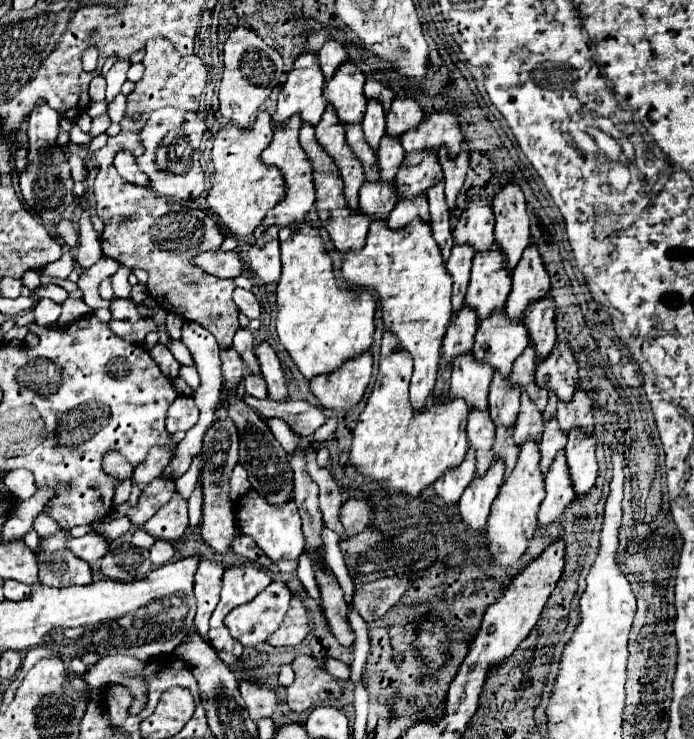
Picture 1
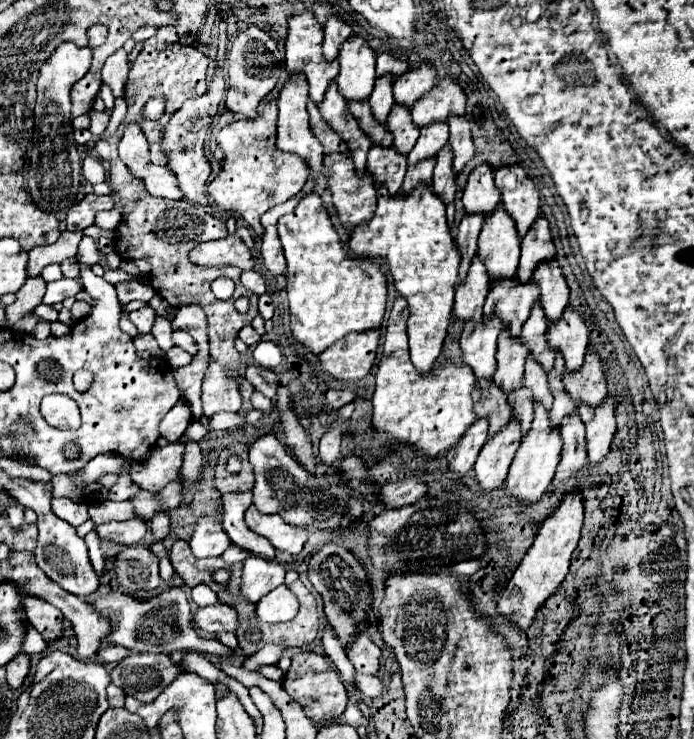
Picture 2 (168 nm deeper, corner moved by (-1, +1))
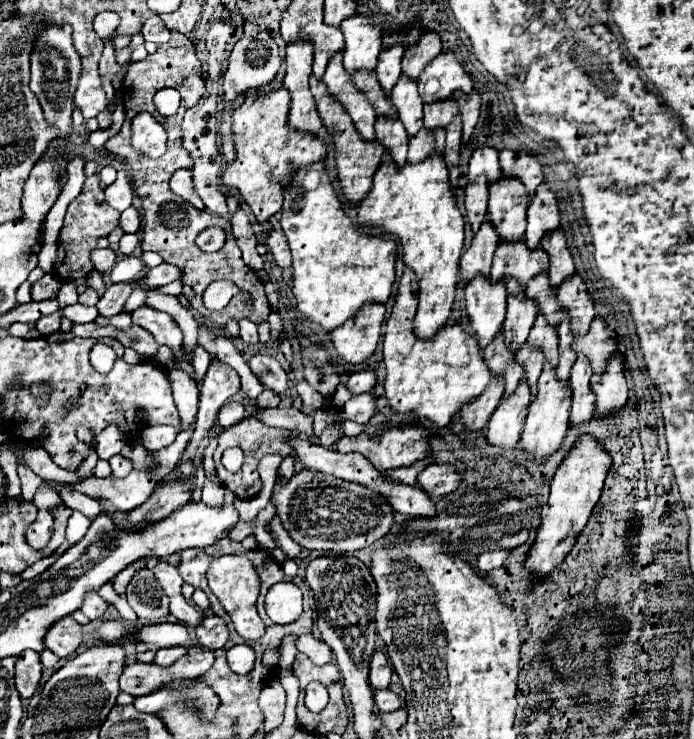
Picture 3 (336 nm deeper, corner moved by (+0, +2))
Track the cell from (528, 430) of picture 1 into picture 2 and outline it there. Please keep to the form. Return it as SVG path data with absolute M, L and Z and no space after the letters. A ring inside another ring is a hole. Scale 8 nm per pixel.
M527 358L527 362L525 362L525 380L523 380L523 386L533 392L533 404L535 406L543 406L545 410L551 410L553 396L549 394L545 372L531 358Z

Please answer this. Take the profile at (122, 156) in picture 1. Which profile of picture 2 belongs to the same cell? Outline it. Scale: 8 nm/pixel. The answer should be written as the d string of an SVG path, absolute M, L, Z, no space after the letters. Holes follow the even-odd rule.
M129 124L119 142L119 158L129 168L131 176L139 178L145 184L145 190L153 196L161 198L183 198L177 182L173 182L173 174L167 168L155 166L149 160L149 144L143 130L137 124Z

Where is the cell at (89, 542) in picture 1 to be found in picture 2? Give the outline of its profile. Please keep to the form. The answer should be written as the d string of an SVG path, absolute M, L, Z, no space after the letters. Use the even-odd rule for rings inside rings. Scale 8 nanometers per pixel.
M131 518L125 522L107 522L107 524L99 524L95 528L99 540L107 540L107 542L117 542L117 544L125 544L125 546L133 546L137 544L143 536L145 536L145 522L143 518Z

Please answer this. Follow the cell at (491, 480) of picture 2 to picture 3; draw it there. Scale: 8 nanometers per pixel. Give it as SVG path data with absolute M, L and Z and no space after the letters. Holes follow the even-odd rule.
M522 377L514 393L502 399L494 415L490 417L486 429L488 441L496 447L514 447L520 439L528 405L530 405L530 385L528 379Z

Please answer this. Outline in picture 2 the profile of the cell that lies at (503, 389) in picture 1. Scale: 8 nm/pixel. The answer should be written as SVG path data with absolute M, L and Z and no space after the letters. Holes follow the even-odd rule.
M505 330L501 332L499 346L497 346L497 372L493 376L493 382L509 396L515 390L523 386L523 368L527 360L527 350L521 346L521 340L509 342L509 334Z

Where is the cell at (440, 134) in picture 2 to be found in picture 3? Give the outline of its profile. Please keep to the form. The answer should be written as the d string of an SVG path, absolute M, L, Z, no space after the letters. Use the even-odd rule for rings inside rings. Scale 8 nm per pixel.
M446 97L424 105L424 125L430 129L446 127L456 115L458 115L458 103L454 97Z

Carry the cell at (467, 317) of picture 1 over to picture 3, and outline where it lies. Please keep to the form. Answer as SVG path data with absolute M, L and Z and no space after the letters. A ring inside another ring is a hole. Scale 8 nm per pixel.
M486 217L480 225L478 233L472 239L472 245L466 249L466 253L460 259L460 277L470 281L476 273L490 273L492 267L492 255L496 251L496 245L500 243L500 237L492 225L492 221Z

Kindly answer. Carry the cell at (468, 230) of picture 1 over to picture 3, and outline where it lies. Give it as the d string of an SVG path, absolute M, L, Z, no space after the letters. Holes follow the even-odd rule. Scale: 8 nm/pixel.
M480 147L474 149L472 157L470 157L470 169L468 169L468 179L484 175L488 179L496 179L502 175L500 169L500 159L498 159L498 151L492 147Z

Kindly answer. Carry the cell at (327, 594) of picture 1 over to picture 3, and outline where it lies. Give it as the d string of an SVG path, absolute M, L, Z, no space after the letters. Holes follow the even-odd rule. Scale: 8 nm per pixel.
M384 653L372 655L372 669L370 669L370 685L374 689L388 689L392 681L392 665Z

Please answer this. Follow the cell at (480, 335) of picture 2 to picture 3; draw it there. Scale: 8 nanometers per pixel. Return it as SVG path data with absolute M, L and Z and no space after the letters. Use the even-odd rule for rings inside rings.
M476 275L466 285L466 311L470 325L476 329L476 339L484 349L502 329L506 315L506 283L490 283L490 277Z

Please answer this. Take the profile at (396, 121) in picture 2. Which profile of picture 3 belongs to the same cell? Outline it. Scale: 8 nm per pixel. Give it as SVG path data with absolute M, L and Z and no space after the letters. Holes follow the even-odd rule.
M402 75L390 93L392 103L398 109L398 117L404 123L408 135L416 135L422 127L422 97L418 95L418 81Z

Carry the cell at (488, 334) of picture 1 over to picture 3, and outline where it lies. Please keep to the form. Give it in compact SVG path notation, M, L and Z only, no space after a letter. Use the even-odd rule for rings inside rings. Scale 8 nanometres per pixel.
M500 241L496 253L494 253L494 265L492 265L492 281L508 281L510 277L516 277L522 285L530 281L540 271L548 271L548 253L540 247L530 249L526 243L516 241Z

